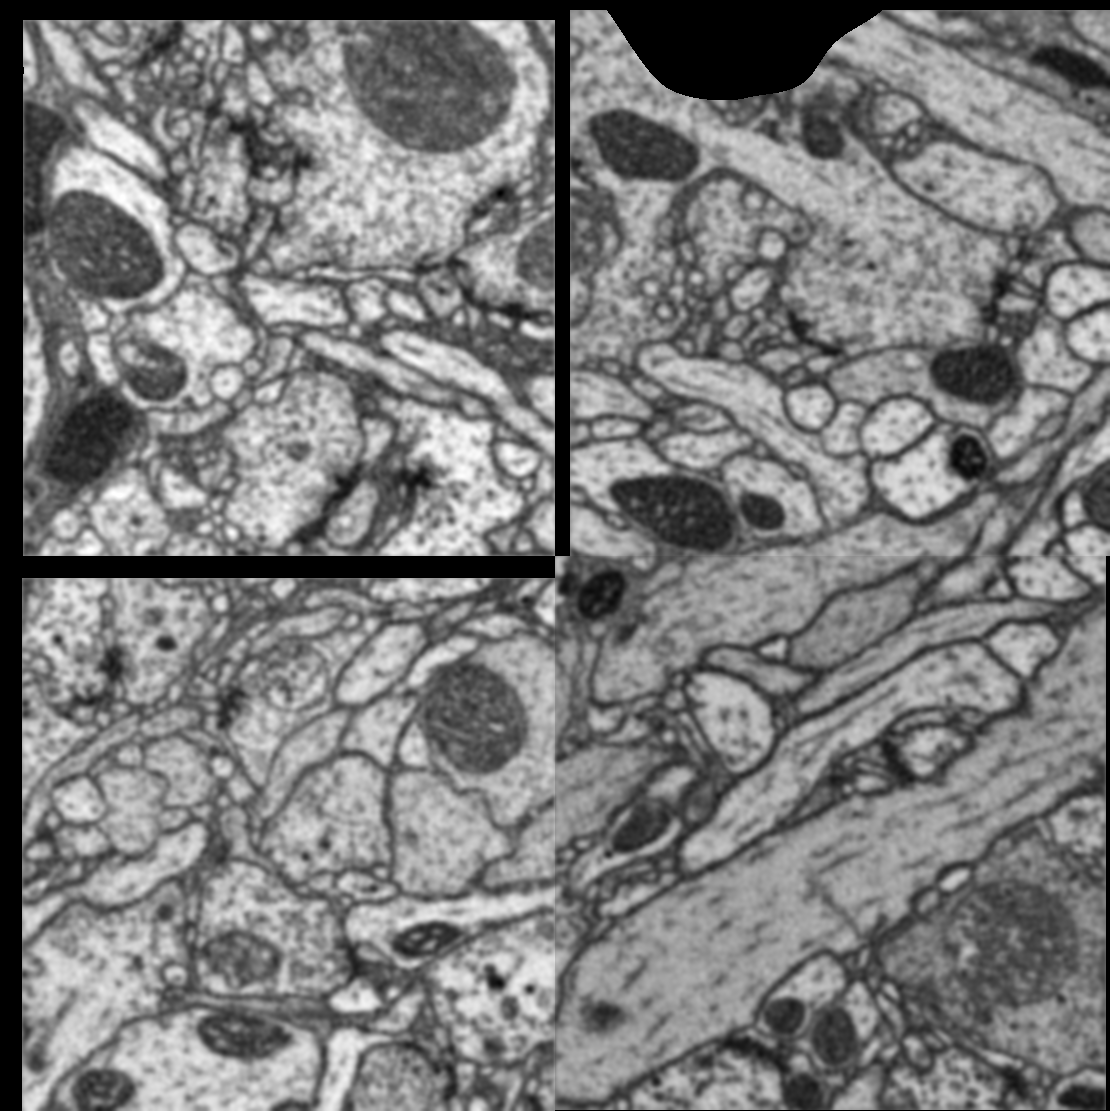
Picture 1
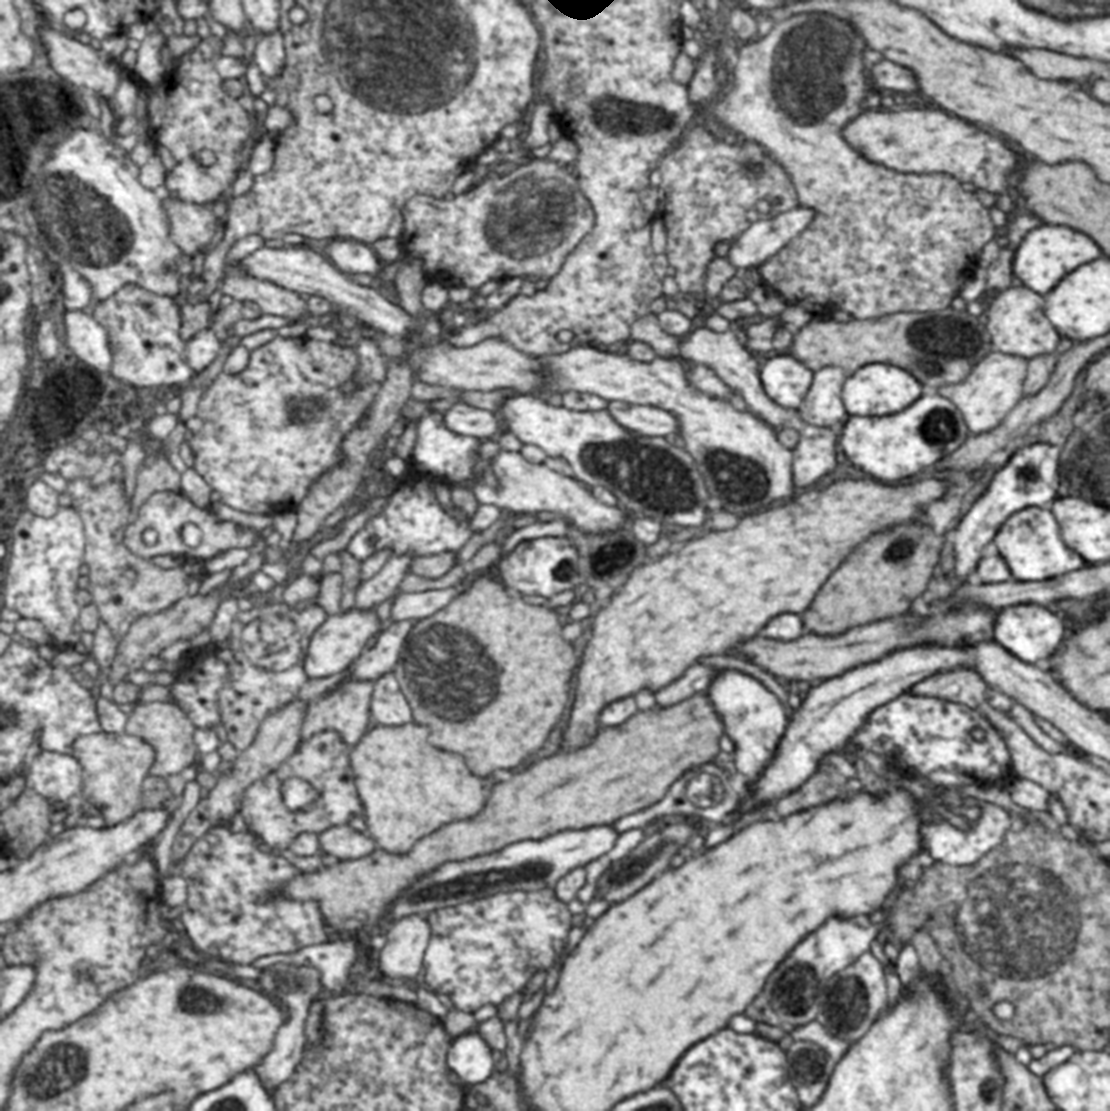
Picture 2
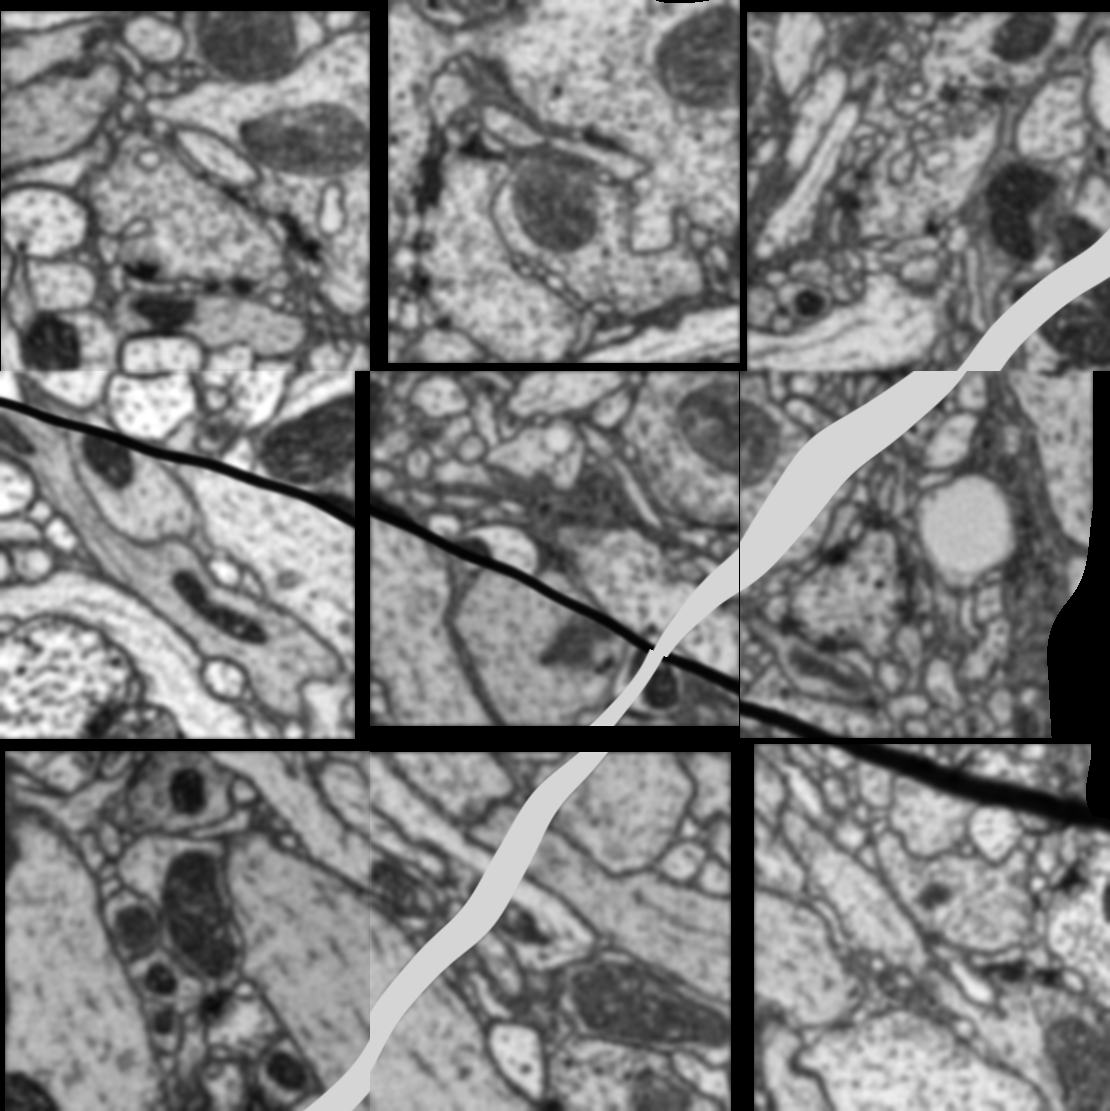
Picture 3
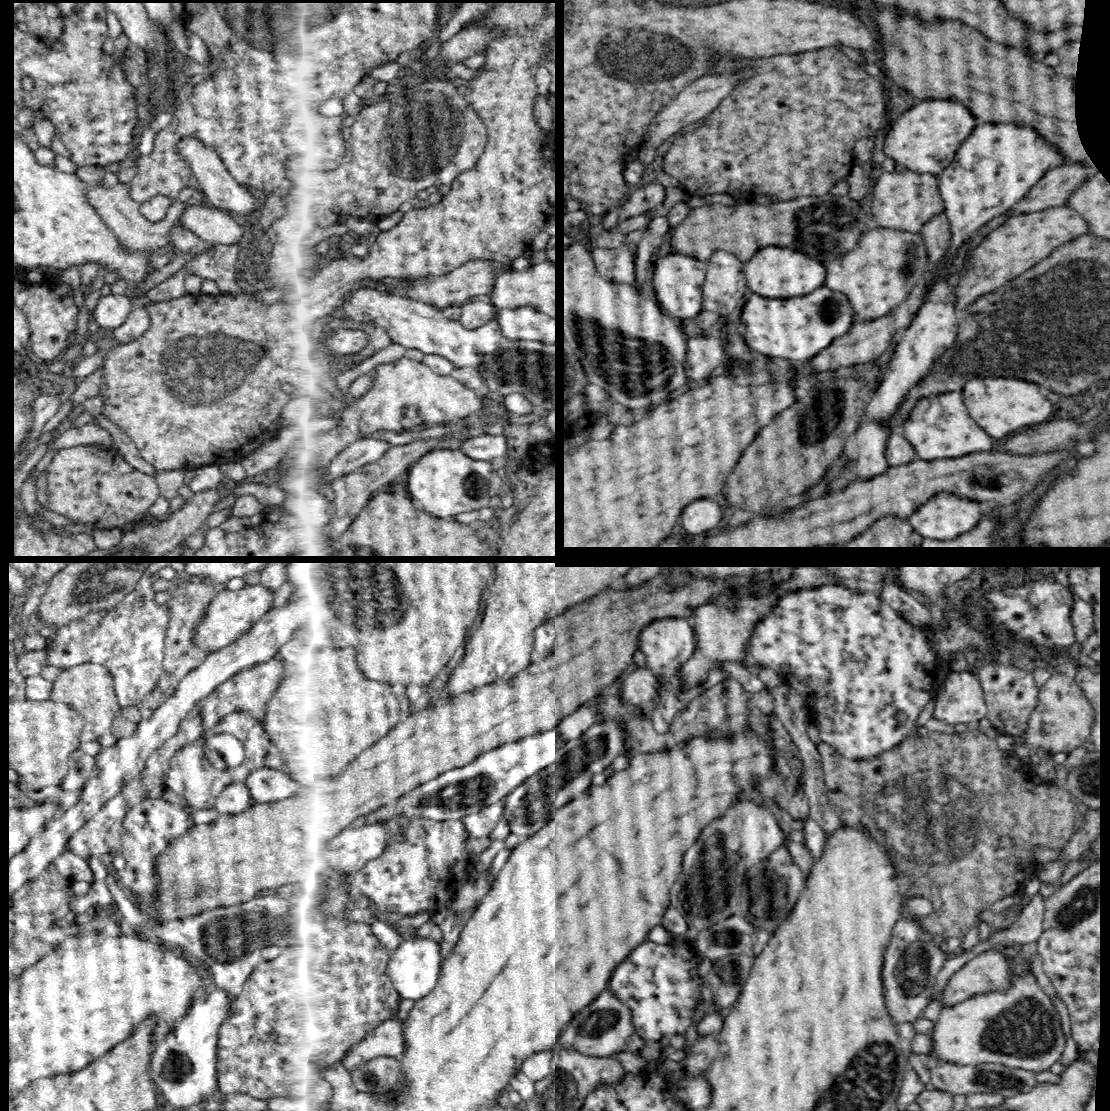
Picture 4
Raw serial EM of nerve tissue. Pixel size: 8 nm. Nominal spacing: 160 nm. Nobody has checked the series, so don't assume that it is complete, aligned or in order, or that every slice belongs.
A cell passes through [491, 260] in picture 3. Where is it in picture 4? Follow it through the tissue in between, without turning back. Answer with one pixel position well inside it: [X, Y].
[205, 387]

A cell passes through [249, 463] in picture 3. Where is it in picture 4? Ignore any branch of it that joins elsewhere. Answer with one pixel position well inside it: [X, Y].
[704, 353]

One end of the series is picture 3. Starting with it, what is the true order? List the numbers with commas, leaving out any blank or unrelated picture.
3, 4, 2, 1

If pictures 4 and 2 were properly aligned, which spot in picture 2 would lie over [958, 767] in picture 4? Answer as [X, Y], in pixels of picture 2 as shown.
[1048, 871]

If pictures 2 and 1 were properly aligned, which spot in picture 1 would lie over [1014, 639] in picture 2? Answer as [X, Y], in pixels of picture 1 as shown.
[1009, 659]

